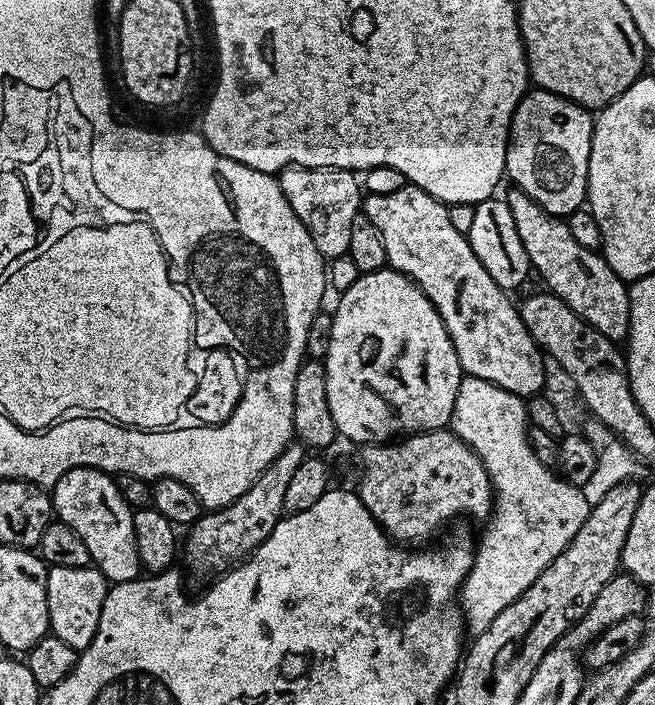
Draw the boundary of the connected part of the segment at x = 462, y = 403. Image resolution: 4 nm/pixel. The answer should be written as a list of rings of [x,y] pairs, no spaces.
[[[467,374],[461,375],[458,394],[454,398],[450,428],[480,455],[492,478],[494,489],[494,511],[487,521],[488,529],[485,530],[480,544],[478,540],[478,547],[472,557],[472,568],[458,589],[462,619],[467,631],[472,634],[485,632],[490,622],[494,622],[494,618],[498,618],[498,614],[502,614],[502,610],[510,606],[510,602],[522,598],[522,594],[530,590],[538,574],[542,574],[542,570],[546,570],[546,566],[550,566],[550,562],[554,562],[554,558],[558,558],[558,554],[562,554],[562,550],[570,546],[574,534],[582,530],[582,522],[586,522],[588,517],[589,505],[583,497],[582,488],[569,484],[540,461],[538,454],[532,449],[532,443],[528,441],[529,427],[529,412],[521,397],[510,390],[502,390],[502,386],[494,382],[486,382]]]

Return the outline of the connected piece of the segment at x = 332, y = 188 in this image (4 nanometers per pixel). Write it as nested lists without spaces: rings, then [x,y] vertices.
[[[294,164],[282,169],[278,179],[286,202],[290,202],[294,214],[298,214],[310,238],[314,238],[314,246],[318,246],[325,261],[348,255],[350,226],[362,212],[362,184],[357,173],[344,168],[303,168]]]

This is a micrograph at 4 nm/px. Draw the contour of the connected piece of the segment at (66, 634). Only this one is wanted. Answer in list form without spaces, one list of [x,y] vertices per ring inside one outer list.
[[[95,566],[49,567],[46,602],[51,635],[62,638],[66,646],[77,650],[90,646],[98,630],[98,618],[102,618],[102,602],[106,602],[109,587],[109,580]]]

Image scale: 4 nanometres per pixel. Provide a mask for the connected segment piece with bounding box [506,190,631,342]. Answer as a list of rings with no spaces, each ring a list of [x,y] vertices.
[[[512,190],[506,196],[510,214],[514,214],[514,226],[518,226],[518,238],[526,246],[528,263],[545,280],[547,291],[562,298],[594,330],[606,338],[620,342],[627,337],[628,319],[631,316],[631,302],[628,300],[629,285],[610,270],[600,252],[586,250],[578,246],[570,226],[561,217],[552,216],[538,202],[534,202],[525,192]]]

